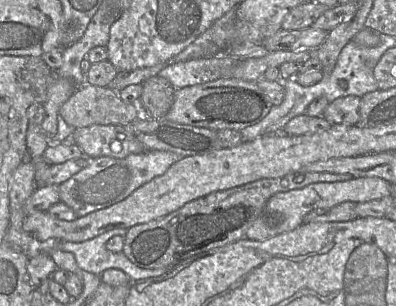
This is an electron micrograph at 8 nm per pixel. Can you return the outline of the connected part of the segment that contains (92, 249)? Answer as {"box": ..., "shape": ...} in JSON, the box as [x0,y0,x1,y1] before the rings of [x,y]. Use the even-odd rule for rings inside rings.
{"box":[37,228,166,281],"shape":[[[117,228],[107,231],[93,239],[84,242],[57,242],[38,243],[37,249],[50,254],[53,249],[60,249],[74,255],[78,266],[90,273],[100,275],[107,269],[120,269],[126,273],[132,281],[160,276],[166,272],[166,268],[145,269],[132,263],[123,253],[107,250],[106,243],[115,235],[125,238],[126,229]]]}

